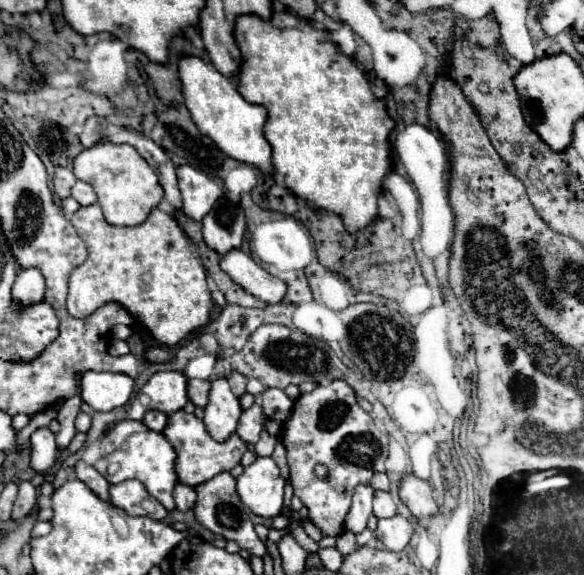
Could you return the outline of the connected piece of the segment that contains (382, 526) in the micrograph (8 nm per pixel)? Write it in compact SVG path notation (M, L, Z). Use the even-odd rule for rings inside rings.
M394 515L390 519L378 519L376 535L384 543L386 549L390 549L390 551L402 551L410 543L412 525L402 515Z

